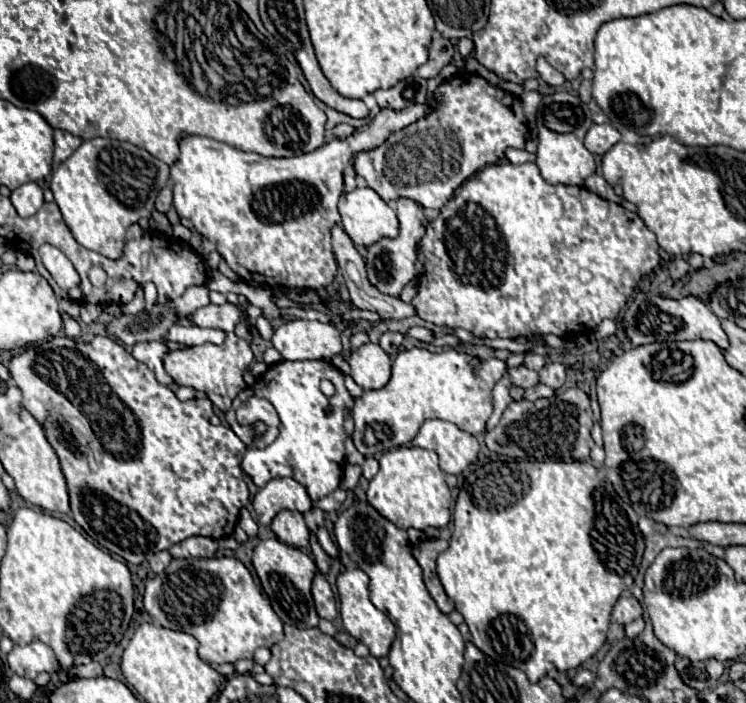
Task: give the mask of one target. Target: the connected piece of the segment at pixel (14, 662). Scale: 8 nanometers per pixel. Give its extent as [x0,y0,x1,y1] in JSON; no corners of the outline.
[8,641,60,679]

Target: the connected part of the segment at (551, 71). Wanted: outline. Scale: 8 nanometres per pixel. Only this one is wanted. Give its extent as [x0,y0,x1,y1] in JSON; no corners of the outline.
[536,57,564,87]

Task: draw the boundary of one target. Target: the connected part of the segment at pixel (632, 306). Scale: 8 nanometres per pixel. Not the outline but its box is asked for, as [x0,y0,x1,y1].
[622,291,728,349]

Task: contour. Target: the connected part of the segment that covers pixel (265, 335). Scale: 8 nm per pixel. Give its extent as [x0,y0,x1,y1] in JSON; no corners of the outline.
[256,317,274,341]

